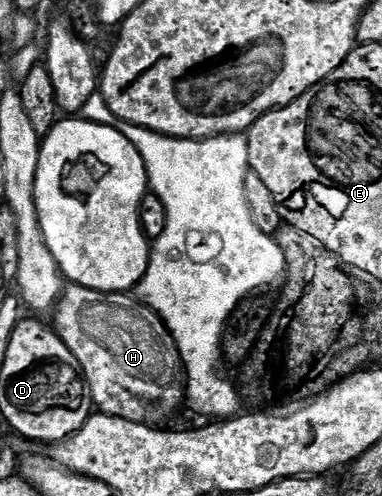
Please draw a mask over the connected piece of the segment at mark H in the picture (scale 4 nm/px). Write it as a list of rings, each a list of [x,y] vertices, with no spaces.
[[[70,284],[63,289],[52,316],[53,329],[58,331],[64,344],[68,344],[68,352],[72,352],[82,377],[86,379],[90,401],[101,413],[142,422],[149,419],[150,410],[146,407],[149,402],[158,402],[159,412],[166,414],[177,408],[178,401],[183,401],[180,377],[184,371],[182,357],[178,355],[178,345],[174,343],[174,337],[162,322],[162,317],[154,310],[149,310],[137,297],[126,292],[96,292],[92,288]]]

